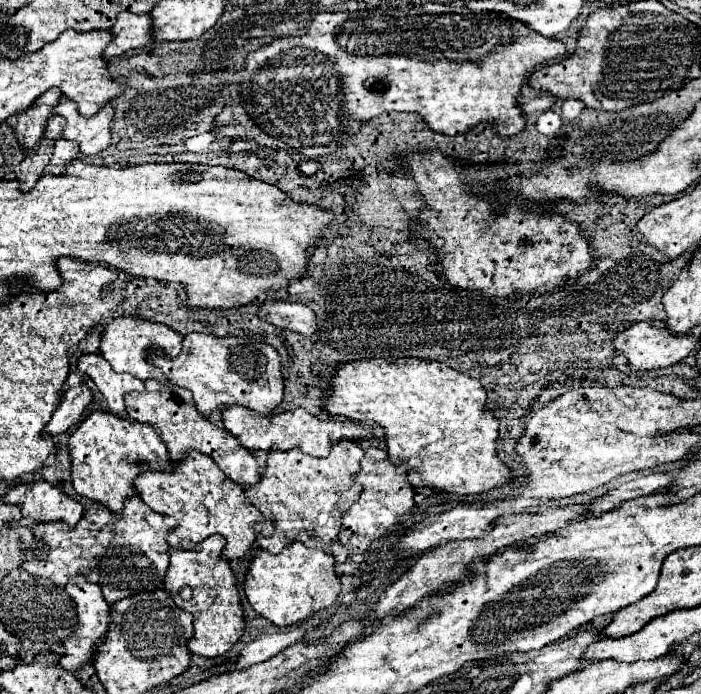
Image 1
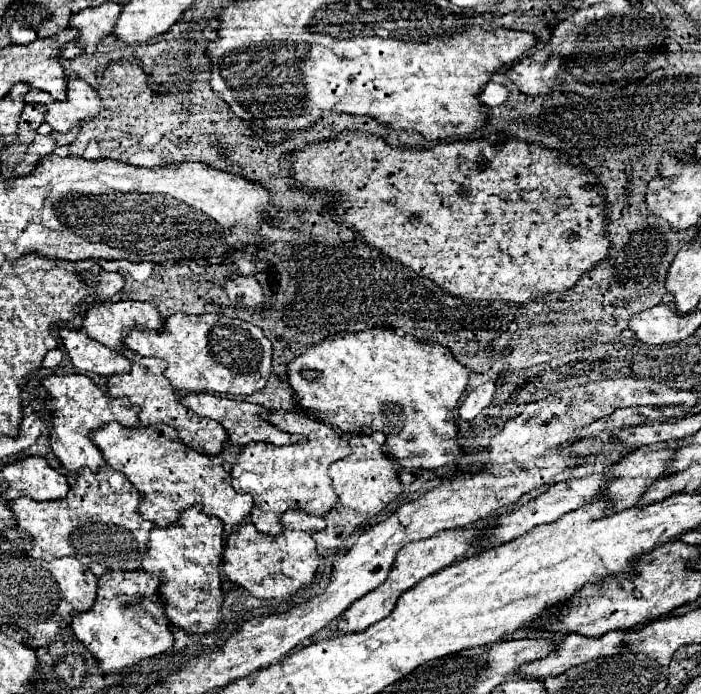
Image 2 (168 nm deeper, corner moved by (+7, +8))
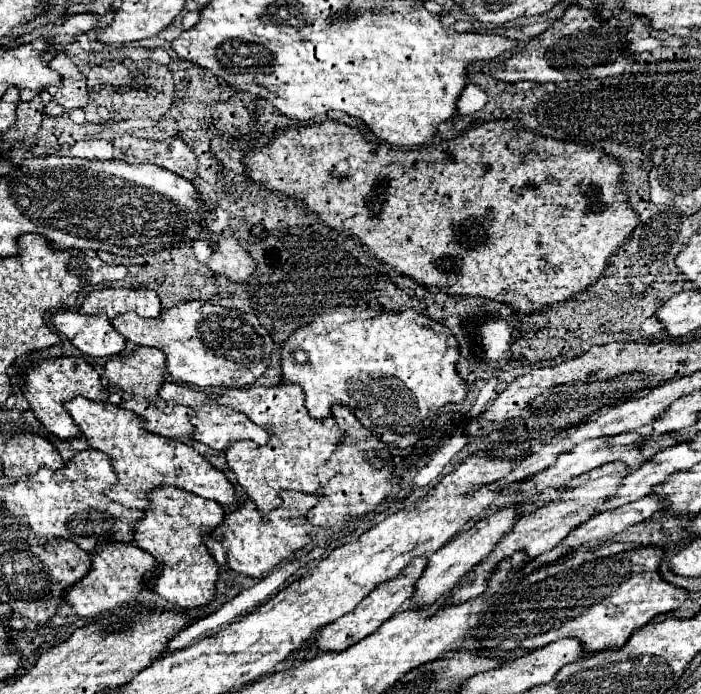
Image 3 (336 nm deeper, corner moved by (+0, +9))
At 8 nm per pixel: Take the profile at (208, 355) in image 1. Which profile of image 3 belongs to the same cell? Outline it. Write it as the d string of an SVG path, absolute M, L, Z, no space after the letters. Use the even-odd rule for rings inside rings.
M198 300L172 306L158 318L140 318L138 314L128 312L116 316L112 326L136 346L162 350L166 354L168 374L174 378L174 382L186 382L200 388L252 386L268 370L274 350L270 332L258 322L254 314L244 314Z

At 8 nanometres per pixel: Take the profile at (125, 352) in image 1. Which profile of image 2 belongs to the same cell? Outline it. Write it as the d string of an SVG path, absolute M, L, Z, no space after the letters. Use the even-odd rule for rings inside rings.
M119 301L119 303L99 303L87 309L83 329L89 337L99 343L117 349L119 353L125 349L121 345L121 333L125 327L143 327L143 329L161 329L163 317L159 315L153 303L145 301Z

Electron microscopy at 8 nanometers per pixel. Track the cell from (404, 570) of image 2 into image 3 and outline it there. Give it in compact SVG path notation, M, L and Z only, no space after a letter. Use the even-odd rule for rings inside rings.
M416 556L414 560L410 560L410 564L402 570L402 574L398 578L388 580L386 584L380 584L378 588L374 588L374 592L370 592L370 596L366 596L366 600L362 600L362 604L358 604L358 608L354 608L354 612L348 612L346 616L342 616L342 618L334 620L332 624L328 624L326 628L322 628L322 632L318 634L318 648L320 650L344 650L344 648L352 646L354 642L360 642L362 638L376 632L400 608L406 610L410 606L414 586L418 582L418 578L422 576L426 564L428 564L428 558Z

